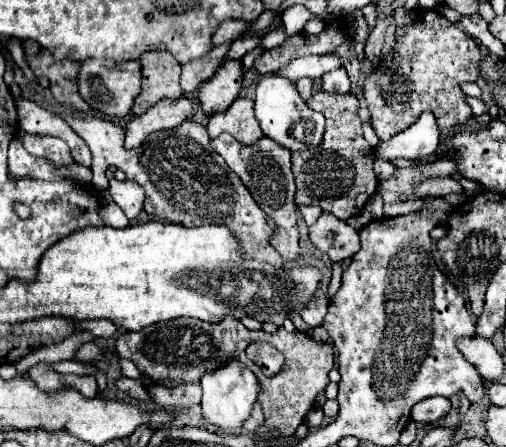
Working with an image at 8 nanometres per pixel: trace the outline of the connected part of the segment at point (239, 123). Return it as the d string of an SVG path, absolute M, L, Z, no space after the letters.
M237 98L225 112L211 114L207 130L211 138L217 138L219 132L229 132L241 144L253 144L261 138L261 128L253 112L253 100Z

